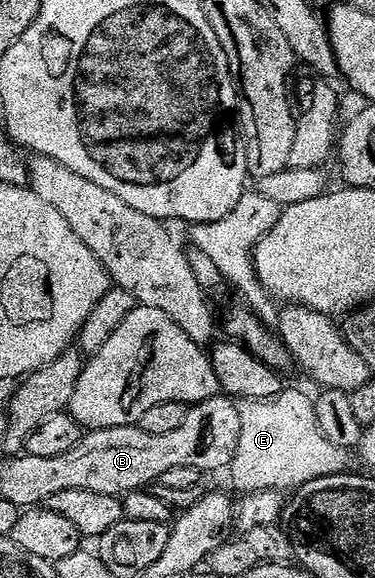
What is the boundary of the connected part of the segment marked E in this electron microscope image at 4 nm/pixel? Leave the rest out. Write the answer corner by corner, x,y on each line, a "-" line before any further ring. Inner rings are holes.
283,389
268,400
242,400
240,412
240,444
228,467
228,475
241,492
280,490
293,492
299,486
324,476
343,473
351,455
341,450
320,428
312,398
298,390

